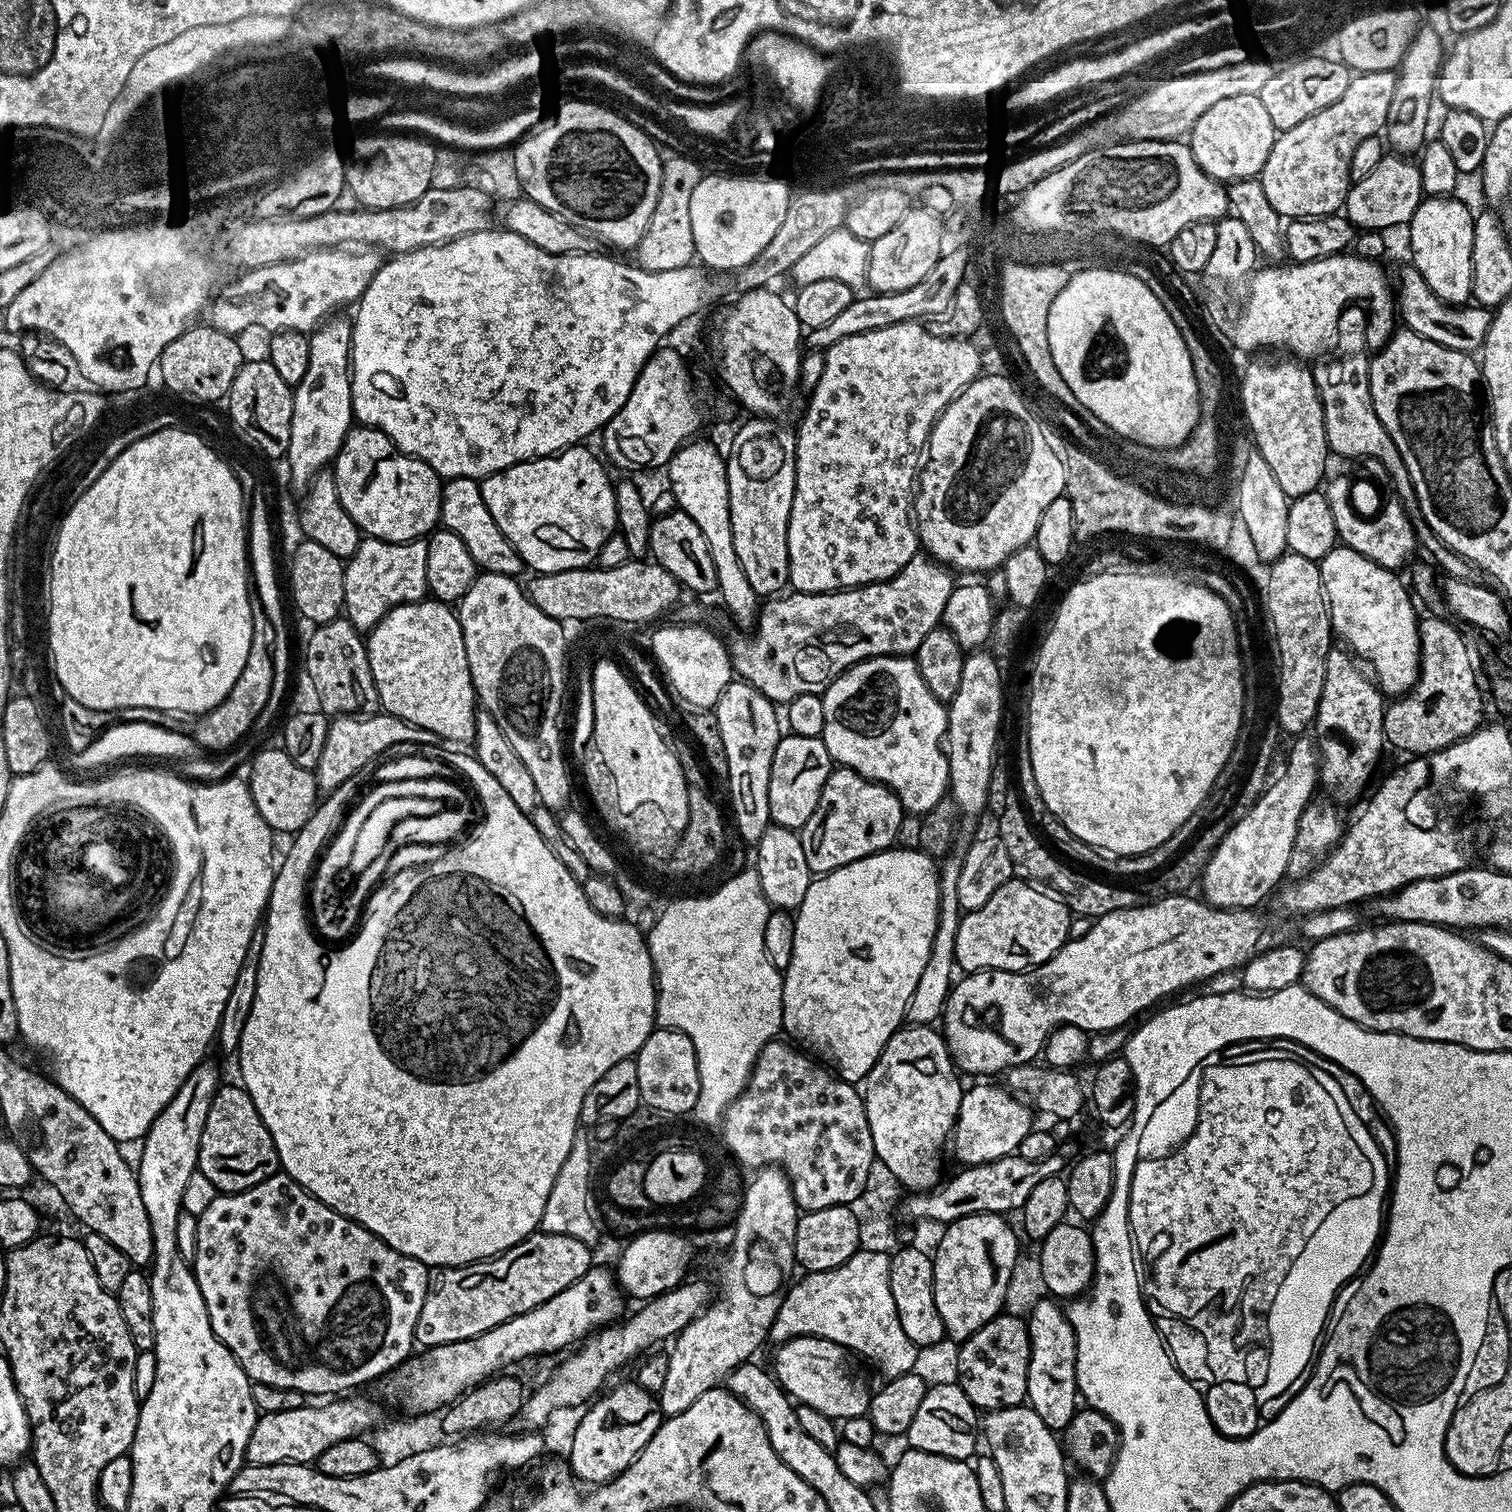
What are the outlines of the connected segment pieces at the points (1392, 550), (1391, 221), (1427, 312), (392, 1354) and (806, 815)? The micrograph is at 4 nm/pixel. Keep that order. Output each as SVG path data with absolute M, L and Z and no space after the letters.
M1336 476L1323 485L1322 491L1326 502L1330 502L1330 514L1334 514L1334 526L1339 543L1346 548L1353 548L1378 566L1400 570L1400 567L1418 552L1417 525L1408 517L1409 510L1400 500L1392 498L1383 505L1376 516L1362 517L1351 505L1351 483L1349 478Z
M1386 154L1369 176L1349 187L1342 212L1357 229L1389 230L1407 225L1423 196L1419 163L1399 154Z
M1405 266L1400 277L1394 280L1394 300L1398 305L1398 316L1404 319L1403 323L1414 334L1422 334L1422 338L1430 338L1430 342L1438 342L1438 346L1446 346L1450 350L1476 354L1481 351L1490 334L1493 309L1477 306L1469 302L1463 306L1444 304L1426 286L1422 274L1411 266Z
M283 1170L277 1172L275 1176L250 1186L245 1192L218 1194L214 1202L206 1206L206 1210L197 1222L194 1271L198 1290L202 1290L202 1298L210 1314L210 1326L214 1334L218 1334L222 1343L231 1350L234 1358L244 1368L249 1380L257 1385L269 1384L272 1388L285 1388L288 1392L305 1392L308 1396L324 1396L320 1398L359 1389L356 1388L359 1384L368 1384L371 1380L379 1381L393 1368L409 1359L411 1352L408 1351L414 1348L418 1314L422 1310L422 1302L428 1293L430 1279L429 1265L418 1262L418 1258L410 1258L394 1250L386 1242L382 1242L382 1238L366 1230L361 1224L356 1224L350 1218L338 1214L333 1208L309 1194L301 1184L294 1182L294 1178L287 1176Z
M781 735L774 750L774 762L770 766L770 814L771 823L797 830L814 814L818 798L826 786L834 767L832 755L826 750L819 736Z

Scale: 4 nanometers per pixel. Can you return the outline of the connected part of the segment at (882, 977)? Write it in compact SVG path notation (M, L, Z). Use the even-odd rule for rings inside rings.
M899 846L885 848L883 852L875 852L873 856L867 856L858 862L850 862L833 872L817 875L806 890L806 898L802 898L799 908L794 912L794 954L790 954L790 966L783 969L782 972L784 978L784 989L782 990L783 1031L789 1032L793 1036L791 1039L805 1053L811 1054L817 1061L823 1062L846 1083L859 1085L863 1082L870 1074L870 1070L879 1062L886 1042L890 1042L893 1034L905 1023L908 1015L908 1003L910 998L914 998L918 978L922 978L922 970L926 970L926 962L932 953L939 909L940 873L938 864L933 857L920 848L901 848Z

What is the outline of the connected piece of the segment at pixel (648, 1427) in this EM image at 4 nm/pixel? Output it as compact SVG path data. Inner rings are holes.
M629 1382L629 1384L620 1384L617 1388L611 1388L609 1387L595 1402L587 1405L588 1413L577 1422L576 1429L572 1432L572 1453L566 1457L573 1477L580 1482L585 1480L588 1486L607 1484L615 1476L621 1476L632 1465L636 1455L644 1449L646 1442L650 1442L650 1438L658 1430L662 1419L657 1397L647 1392L642 1385Z

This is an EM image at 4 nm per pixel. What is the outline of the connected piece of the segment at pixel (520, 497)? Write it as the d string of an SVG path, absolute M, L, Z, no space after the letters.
M588 446L564 448L561 452L555 452L553 456L537 456L534 460L518 462L506 470L485 476L479 481L480 489L482 490L482 502L486 506L486 510L490 510L490 515L494 518L494 522L498 522L498 530L502 530L502 534L511 542L514 546L514 550L518 550L518 554L523 558L525 565L527 565L529 569L533 568L531 570L533 573L561 572L562 570L587 568L595 561L592 559L603 550L604 543L611 538L612 532L614 536L614 533L617 531L616 489L614 487L614 480L608 477L607 470L600 465L601 457L599 455L596 457L590 449L584 447Z

